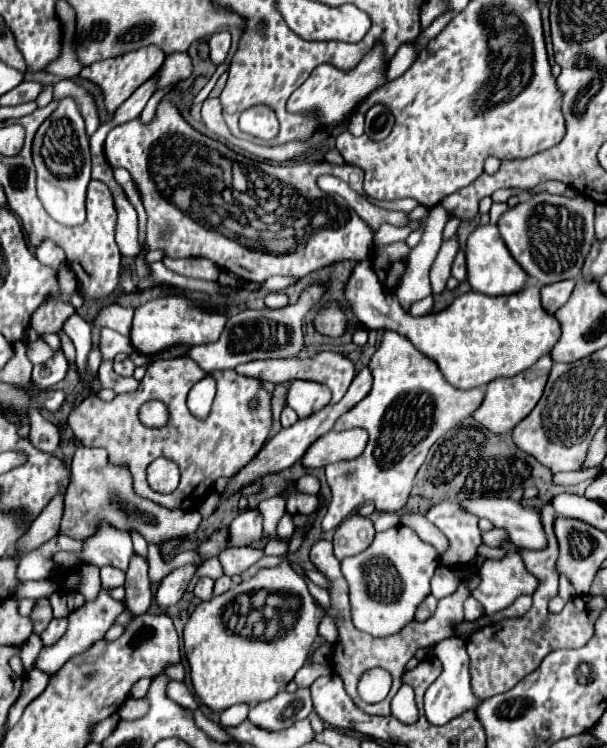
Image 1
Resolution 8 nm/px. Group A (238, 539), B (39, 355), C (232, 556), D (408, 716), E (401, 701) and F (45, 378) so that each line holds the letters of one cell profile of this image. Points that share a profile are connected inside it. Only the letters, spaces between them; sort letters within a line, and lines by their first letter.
A
B
C
D E
F

